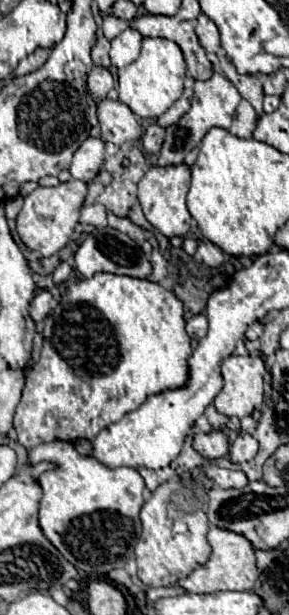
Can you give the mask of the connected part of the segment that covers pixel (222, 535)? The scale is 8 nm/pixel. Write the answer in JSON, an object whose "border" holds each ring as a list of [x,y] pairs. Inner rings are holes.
{"border":[[[215,525],[209,527],[207,541],[213,547],[213,553],[211,553],[209,561],[203,563],[199,569],[195,569],[187,579],[181,579],[177,585],[185,587],[189,593],[251,591],[255,587],[255,581],[259,579],[255,547],[251,545],[251,541],[247,541],[247,537],[243,537],[239,533],[231,533],[229,529],[219,529]]]}

